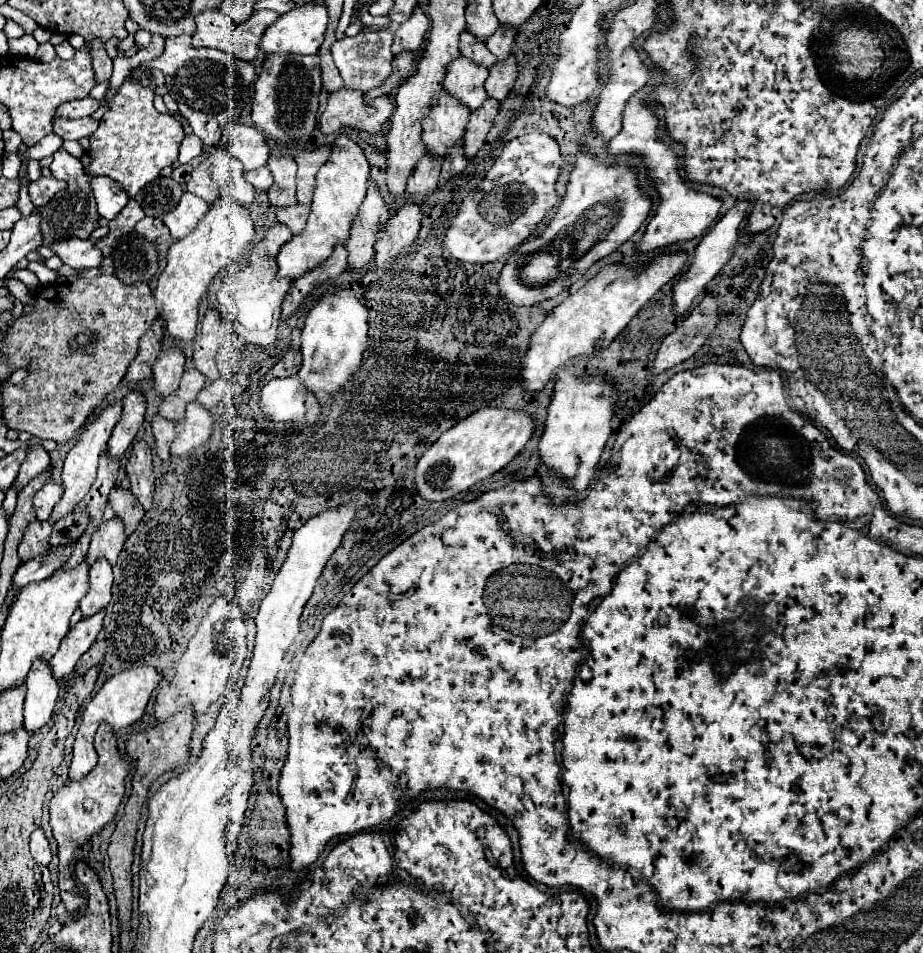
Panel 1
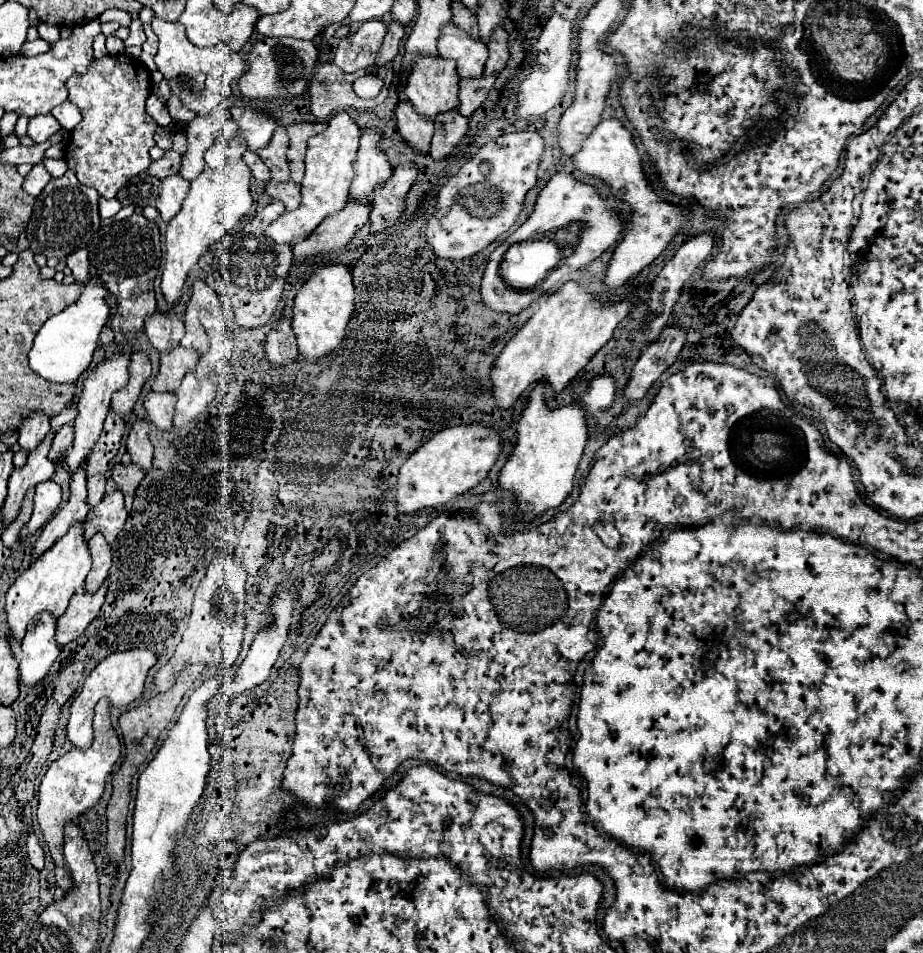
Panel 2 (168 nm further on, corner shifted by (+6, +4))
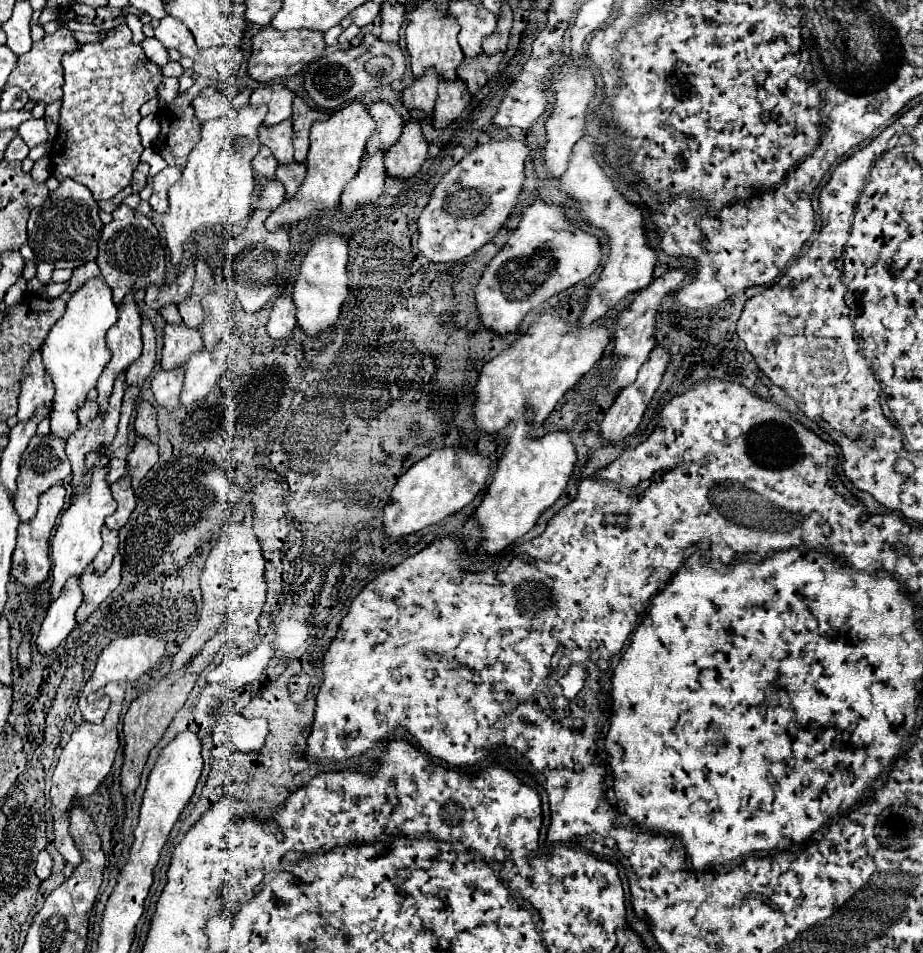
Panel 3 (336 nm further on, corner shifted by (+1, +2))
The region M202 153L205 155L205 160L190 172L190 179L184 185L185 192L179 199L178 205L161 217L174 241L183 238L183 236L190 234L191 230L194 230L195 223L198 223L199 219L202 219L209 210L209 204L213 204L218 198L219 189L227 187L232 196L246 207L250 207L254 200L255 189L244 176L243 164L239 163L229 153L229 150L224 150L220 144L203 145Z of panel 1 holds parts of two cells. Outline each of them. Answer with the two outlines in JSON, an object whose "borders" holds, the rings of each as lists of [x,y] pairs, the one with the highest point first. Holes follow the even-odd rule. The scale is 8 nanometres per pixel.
{"borders":[[[[220,144],[203,145],[202,153],[205,160],[190,172],[185,191],[192,192],[209,205],[218,198],[219,189],[227,187],[240,204],[250,207],[255,189],[244,176],[243,164]]],[[[185,191],[178,205],[161,217],[173,240],[178,240],[194,230],[195,223],[203,218],[209,210],[209,205],[192,192]]]]}

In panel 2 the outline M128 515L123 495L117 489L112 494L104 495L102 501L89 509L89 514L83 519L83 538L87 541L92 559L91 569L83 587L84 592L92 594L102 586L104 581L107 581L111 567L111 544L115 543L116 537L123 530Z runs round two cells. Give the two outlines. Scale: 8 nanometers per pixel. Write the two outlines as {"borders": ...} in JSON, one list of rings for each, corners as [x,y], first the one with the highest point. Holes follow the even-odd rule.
{"borders":[[[[118,489],[112,494],[104,495],[102,501],[89,509],[89,514],[83,519],[84,540],[90,541],[94,535],[102,534],[108,545],[115,543],[128,515],[125,500]]],[[[96,534],[87,541],[92,565],[84,584],[84,592],[94,593],[104,581],[107,581],[111,567],[111,545],[108,545],[102,534]]]]}

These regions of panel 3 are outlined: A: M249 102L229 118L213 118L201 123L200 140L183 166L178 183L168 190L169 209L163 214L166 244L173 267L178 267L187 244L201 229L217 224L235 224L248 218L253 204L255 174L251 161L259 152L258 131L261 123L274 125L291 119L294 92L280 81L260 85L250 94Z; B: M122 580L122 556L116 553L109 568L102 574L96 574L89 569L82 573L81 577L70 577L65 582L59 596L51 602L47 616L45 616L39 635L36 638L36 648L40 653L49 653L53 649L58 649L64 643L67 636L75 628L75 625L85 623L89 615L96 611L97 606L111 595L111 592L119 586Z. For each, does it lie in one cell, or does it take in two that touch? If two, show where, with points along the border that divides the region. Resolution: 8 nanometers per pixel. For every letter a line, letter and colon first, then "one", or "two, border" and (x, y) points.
A: two, border (251, 104), (254, 106), (262, 105), (266, 109), (263, 118), (264, 122)
B: two, border (80, 577), (79, 584), (82, 600), (75, 612), (75, 618), (78, 623)

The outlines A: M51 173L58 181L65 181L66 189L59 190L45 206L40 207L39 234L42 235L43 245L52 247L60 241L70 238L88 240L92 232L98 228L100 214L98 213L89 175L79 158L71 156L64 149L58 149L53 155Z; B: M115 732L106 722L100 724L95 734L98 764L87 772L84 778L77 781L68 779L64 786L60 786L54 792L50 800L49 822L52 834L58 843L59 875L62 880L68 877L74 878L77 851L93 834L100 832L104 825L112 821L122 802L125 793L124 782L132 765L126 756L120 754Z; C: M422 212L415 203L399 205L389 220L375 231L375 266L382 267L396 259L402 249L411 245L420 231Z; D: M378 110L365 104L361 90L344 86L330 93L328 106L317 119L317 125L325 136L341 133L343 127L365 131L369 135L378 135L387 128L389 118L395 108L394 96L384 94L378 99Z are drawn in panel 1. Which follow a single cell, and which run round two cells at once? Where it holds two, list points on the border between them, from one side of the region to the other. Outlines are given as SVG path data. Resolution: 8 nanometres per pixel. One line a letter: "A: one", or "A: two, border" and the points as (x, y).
A: one
B: one
C: one
D: one

